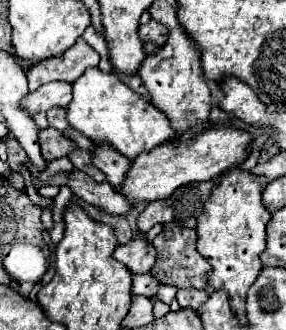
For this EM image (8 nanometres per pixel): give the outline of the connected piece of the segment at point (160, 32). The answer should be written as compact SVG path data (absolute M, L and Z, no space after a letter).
M150 20L148 24L140 26L138 34L140 34L140 38L144 42L150 42L154 46L162 46L166 42L166 38L168 38L168 30L164 28L164 24L160 24L156 20Z

